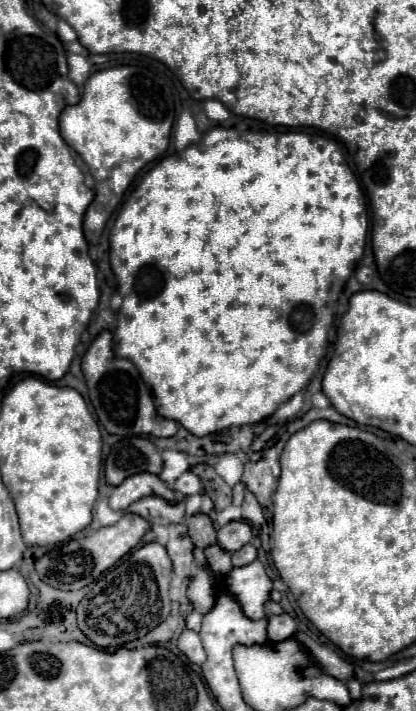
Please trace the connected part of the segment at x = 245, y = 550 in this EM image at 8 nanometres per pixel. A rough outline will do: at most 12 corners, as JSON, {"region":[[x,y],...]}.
{"region":[[245,544],[231,554],[235,568],[257,558],[253,544]]}

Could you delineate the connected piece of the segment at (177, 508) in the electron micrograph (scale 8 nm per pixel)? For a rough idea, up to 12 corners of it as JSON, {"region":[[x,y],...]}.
{"region":[[157,496],[127,508],[151,524],[175,524],[185,518],[185,502],[167,504]]}

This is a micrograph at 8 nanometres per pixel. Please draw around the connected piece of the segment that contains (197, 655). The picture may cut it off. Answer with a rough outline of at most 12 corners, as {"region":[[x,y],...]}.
{"region":[[183,630],[177,648],[193,662],[205,662],[199,634]]}

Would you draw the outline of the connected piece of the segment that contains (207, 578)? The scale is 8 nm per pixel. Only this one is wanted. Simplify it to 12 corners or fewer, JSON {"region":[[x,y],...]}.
{"region":[[209,566],[187,586],[187,598],[199,614],[207,614],[215,604]]}

